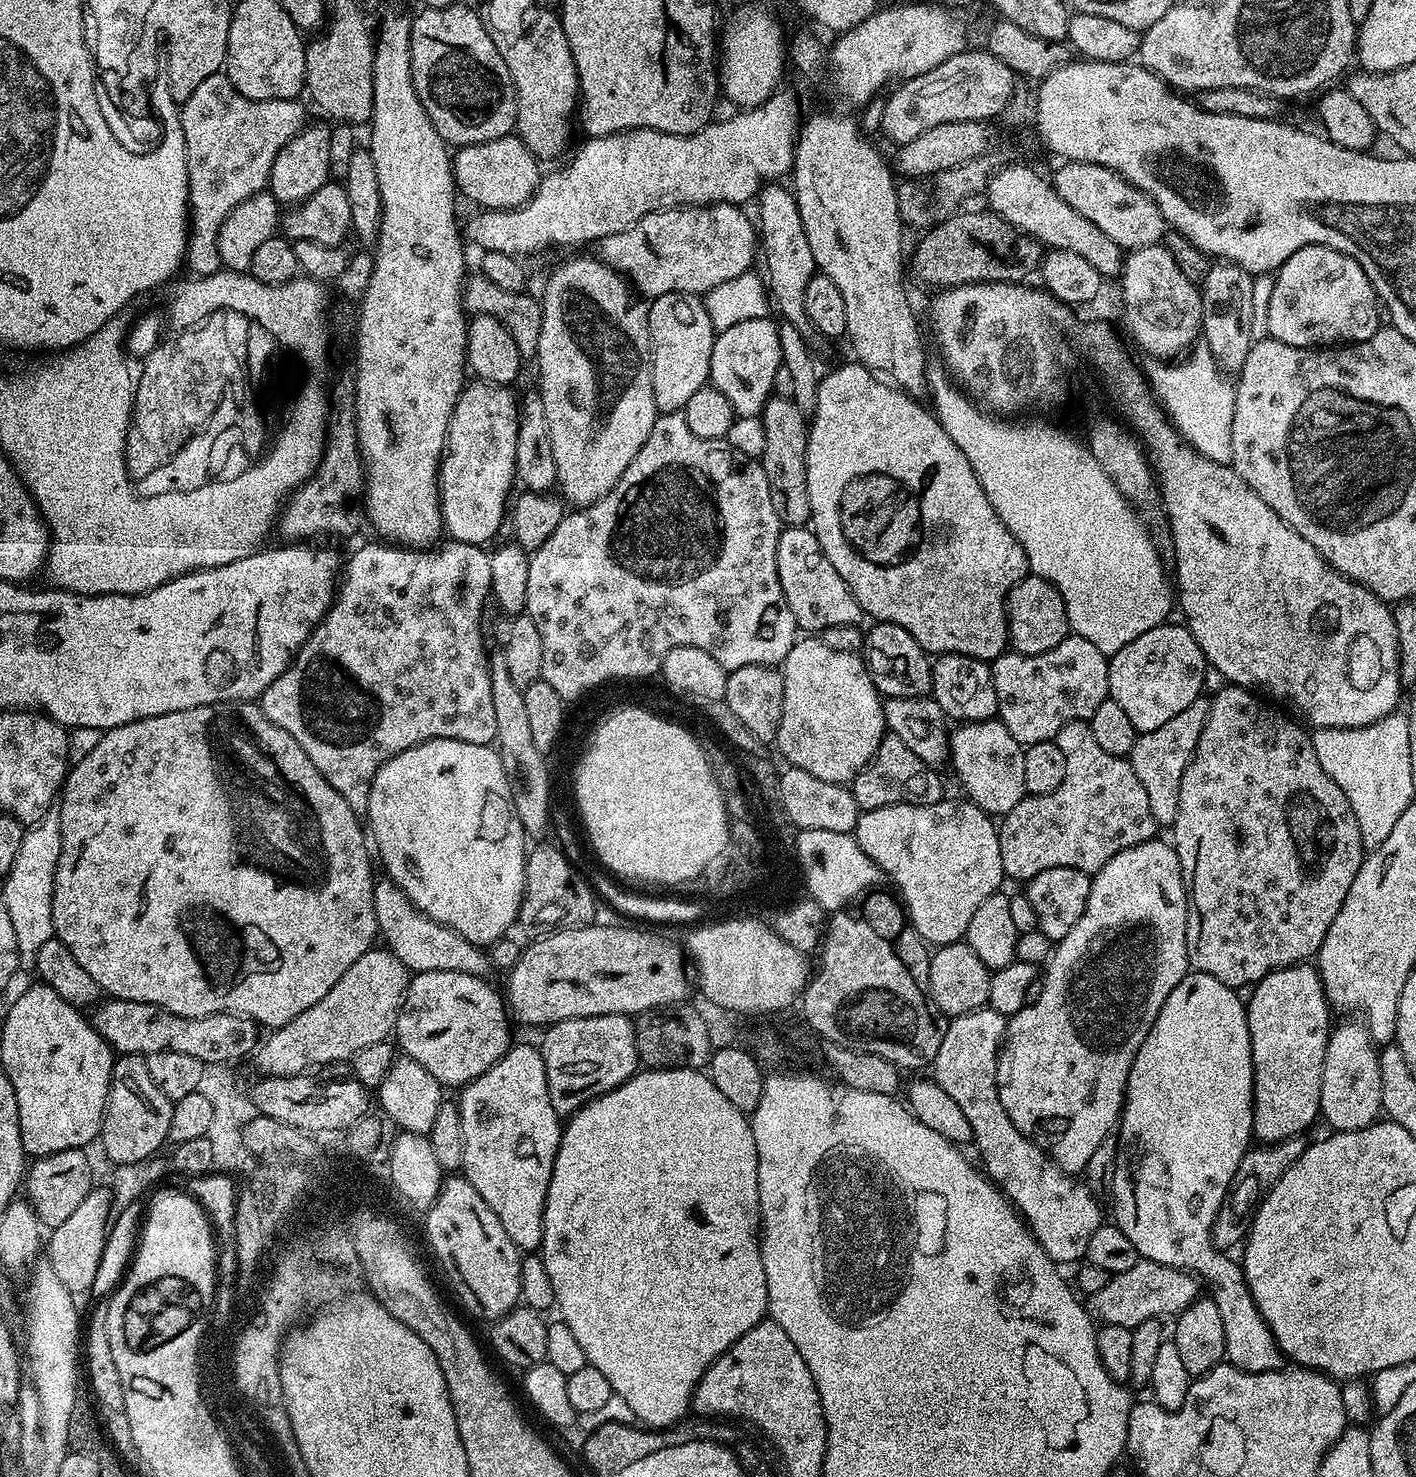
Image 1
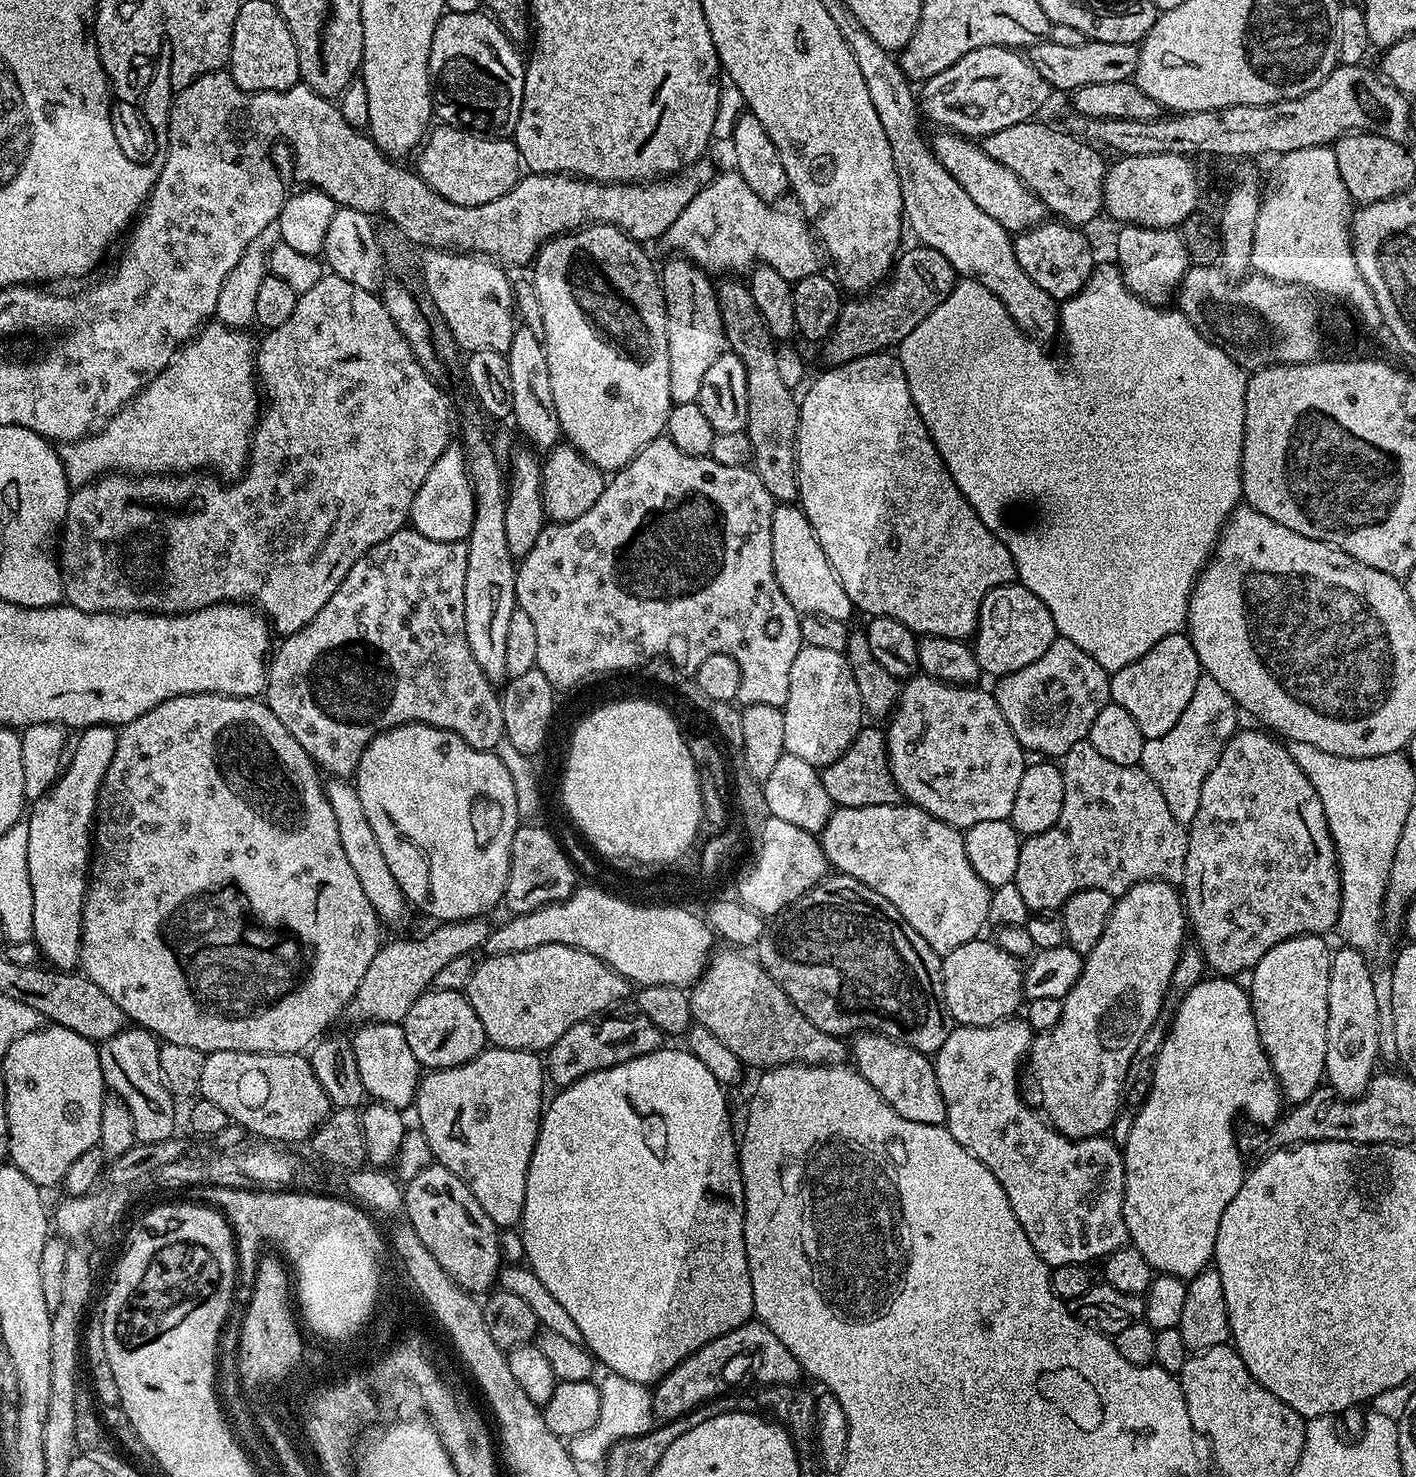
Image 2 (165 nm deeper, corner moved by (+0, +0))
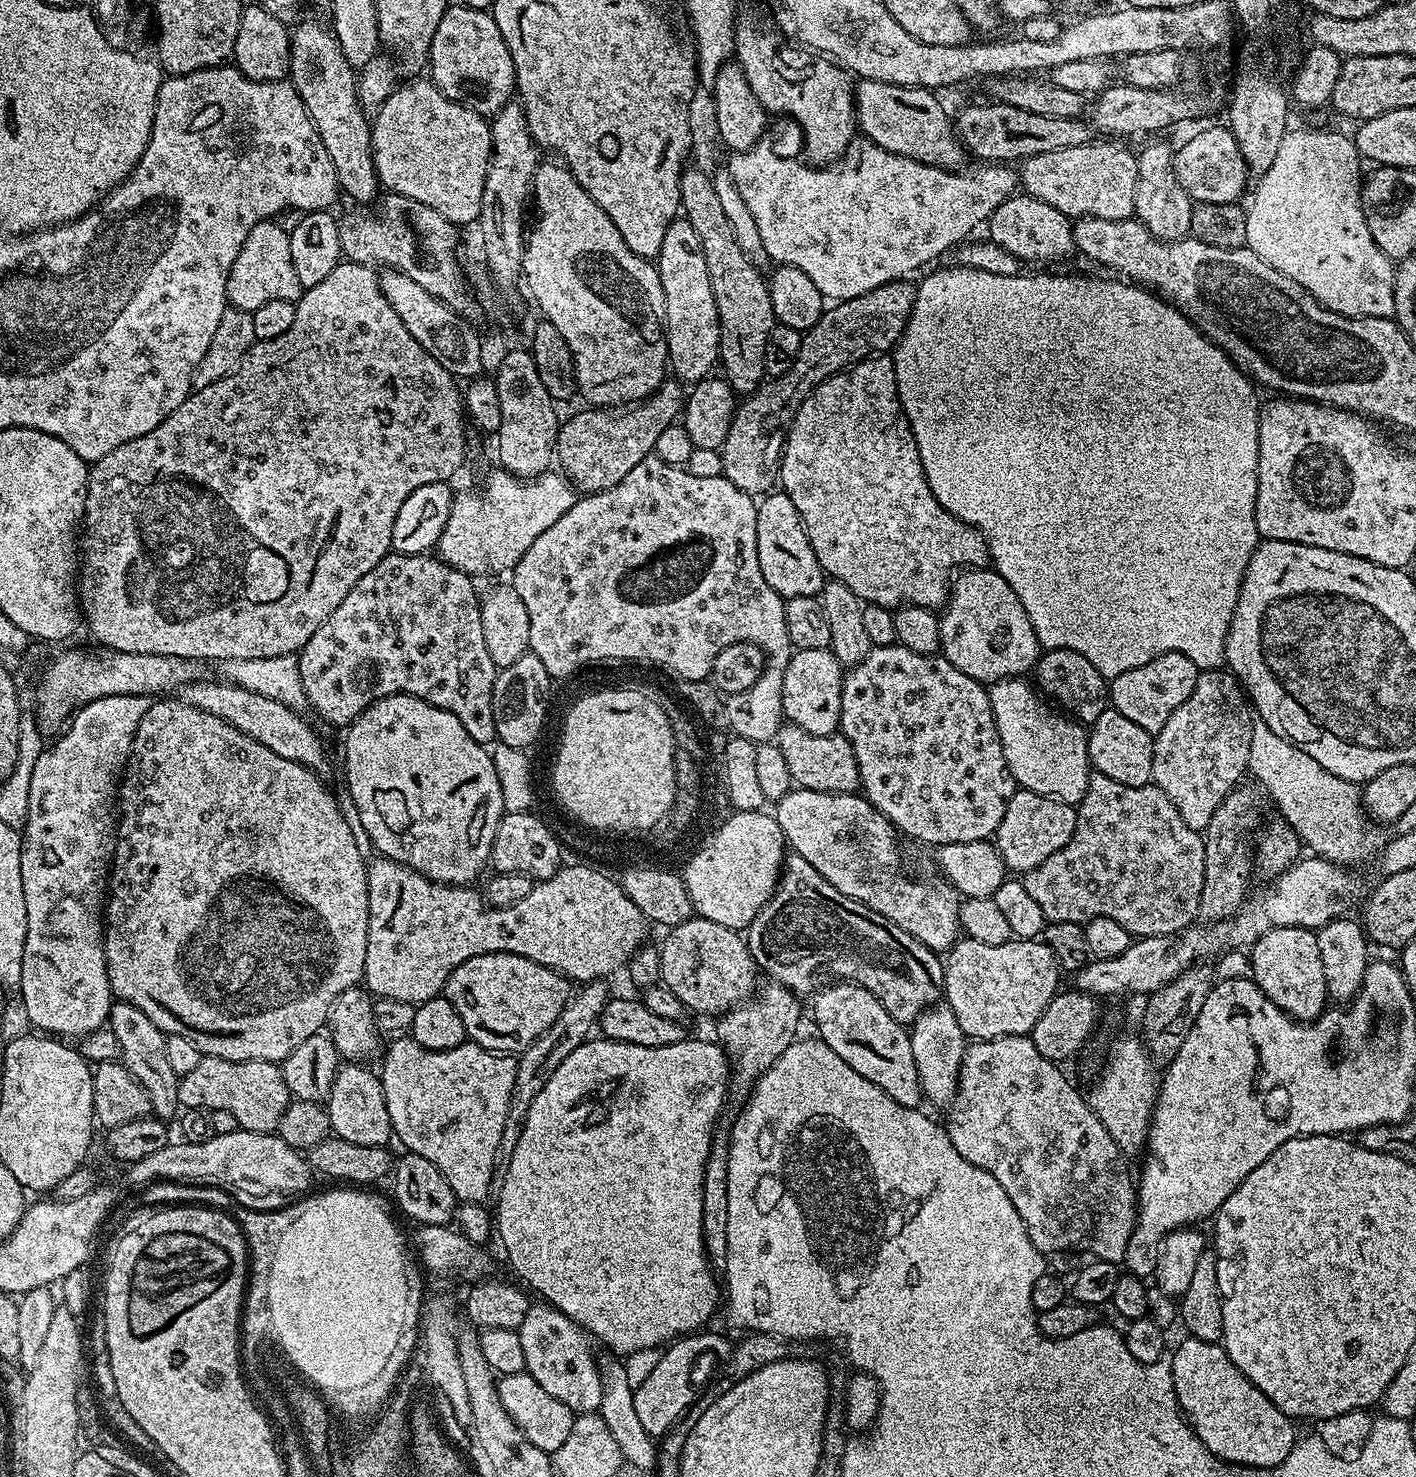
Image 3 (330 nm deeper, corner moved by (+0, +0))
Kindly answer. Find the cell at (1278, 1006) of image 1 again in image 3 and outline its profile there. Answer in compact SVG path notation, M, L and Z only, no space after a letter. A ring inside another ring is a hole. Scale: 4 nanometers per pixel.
M1275 928L1262 934L1250 949L1251 979L1274 1006L1287 1012L1293 1020L1307 1022L1325 1015L1330 1000L1316 935L1310 928Z

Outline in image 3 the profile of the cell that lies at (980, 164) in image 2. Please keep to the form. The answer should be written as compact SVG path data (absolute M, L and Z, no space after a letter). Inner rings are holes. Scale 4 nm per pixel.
M860 80L854 91L859 131L873 144L887 152L914 158L923 164L933 164L936 168L960 170L965 167L966 149L956 135L953 117L950 112L948 116L935 91L873 80Z

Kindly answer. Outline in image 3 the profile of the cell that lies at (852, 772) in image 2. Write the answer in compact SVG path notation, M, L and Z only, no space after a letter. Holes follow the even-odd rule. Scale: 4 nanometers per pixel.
M785 723L774 742L782 750L782 758L786 758L795 787L819 792L851 793L860 788L858 758L854 754L854 746L842 734L819 736L804 732L796 724Z

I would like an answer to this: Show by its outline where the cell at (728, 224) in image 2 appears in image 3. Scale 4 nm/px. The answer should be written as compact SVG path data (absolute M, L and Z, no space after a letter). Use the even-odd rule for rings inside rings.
M780 118L754 146L729 155L732 157L726 161L726 167L754 214L770 260L802 270L832 302L858 298L892 280L911 277L911 272L919 268L927 269L927 264L947 248L952 250L965 243L979 224L981 227L992 217L995 208L1018 192L1017 169L1004 162L980 166L971 176L968 170L936 168L887 152L867 138L857 139L834 166L813 166L801 159L801 152L800 127L791 119Z

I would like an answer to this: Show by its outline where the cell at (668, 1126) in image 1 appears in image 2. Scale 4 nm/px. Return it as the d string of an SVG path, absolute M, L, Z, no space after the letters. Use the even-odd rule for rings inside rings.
M662 1046L657 1052L642 1054L633 1060L622 1062L618 1066L610 1066L606 1070L598 1070L594 1074L586 1074L578 1082L561 1087L556 1097L547 1101L546 1107L540 1118L540 1133L534 1146L534 1154L530 1158L530 1166L526 1170L526 1202L522 1210L522 1218L518 1225L518 1231L524 1247L524 1258L527 1267L532 1269L533 1274L542 1280L546 1289L554 1294L554 1299L570 1314L571 1320L582 1330L584 1347L592 1353L597 1361L605 1364L608 1372L622 1374L622 1378L630 1378L639 1384L655 1385L674 1366L678 1366L691 1353L706 1346L714 1338L734 1330L738 1326L749 1323L754 1316L754 1290L750 1286L750 1270L746 1258L746 1242L744 1241L744 1187L742 1186L742 1174L740 1173L740 1153L738 1151L738 1136L732 1133L732 1124L728 1121L728 1104L724 1101L725 1085L716 1081L714 1074L694 1058L694 1054L680 1048L668 1048Z

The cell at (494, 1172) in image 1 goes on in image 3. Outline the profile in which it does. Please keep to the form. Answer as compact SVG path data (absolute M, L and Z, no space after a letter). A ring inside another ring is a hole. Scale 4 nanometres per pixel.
M396 1038L383 1053L384 1065L378 1068L380 1085L386 1098L386 1110L390 1110L390 1122L395 1139L405 1144L408 1152L434 1162L434 1166L446 1178L457 1201L465 1204L484 1204L488 1191L493 1191L492 1179L494 1153L502 1139L506 1126L507 1110L516 1078L517 1057L512 1054L488 1052L477 1044L465 1042L445 1052L426 1050L417 1040Z

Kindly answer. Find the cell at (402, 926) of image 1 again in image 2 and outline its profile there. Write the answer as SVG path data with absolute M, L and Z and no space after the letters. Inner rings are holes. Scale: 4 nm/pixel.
M332 778L329 781L324 784L324 793L330 802L330 810L334 810L334 818L338 821L338 836L342 838L342 850L346 859L350 861L366 898L370 898L370 906L374 906L376 917L385 925L396 924L410 912L410 905L382 855L382 846L378 846L378 838L366 818L366 810L362 806L362 798L358 798L356 785L348 778Z

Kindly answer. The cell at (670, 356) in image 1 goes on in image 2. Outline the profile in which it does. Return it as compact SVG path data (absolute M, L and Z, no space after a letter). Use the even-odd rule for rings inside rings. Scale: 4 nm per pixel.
M675 258L660 272L664 288L668 319L668 349L670 350L670 394L673 404L695 404L702 390L706 370L726 351L720 304L709 273L691 260Z

